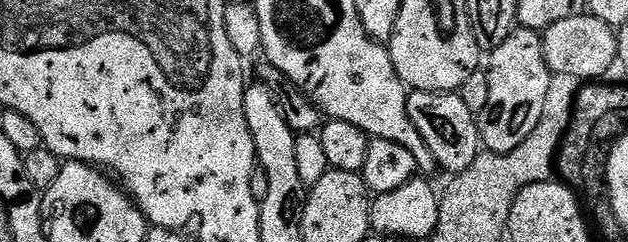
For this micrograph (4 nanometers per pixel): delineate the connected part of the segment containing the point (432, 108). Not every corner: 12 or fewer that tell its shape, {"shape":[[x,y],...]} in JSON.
{"shape":[[416,90],[409,120],[451,176],[481,153],[477,115],[458,93]]}

